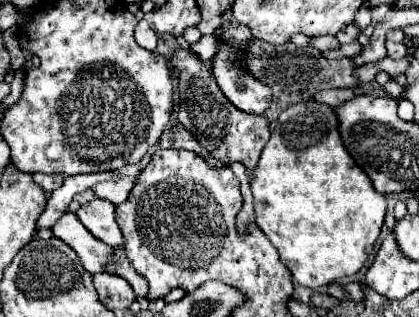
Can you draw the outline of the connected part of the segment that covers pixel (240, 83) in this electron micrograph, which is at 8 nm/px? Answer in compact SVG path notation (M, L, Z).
M237 22L223 24L221 30L223 30L221 48L219 48L219 54L213 60L213 76L217 80L217 86L221 88L223 96L229 98L229 102L233 106L237 106L237 110L241 110L245 114L263 114L269 108L269 104L271 104L271 90L269 90L269 86L265 86L263 82L255 80L251 74L245 74L245 70L241 70L237 66L245 46L249 44L251 30L245 24L237 24Z

